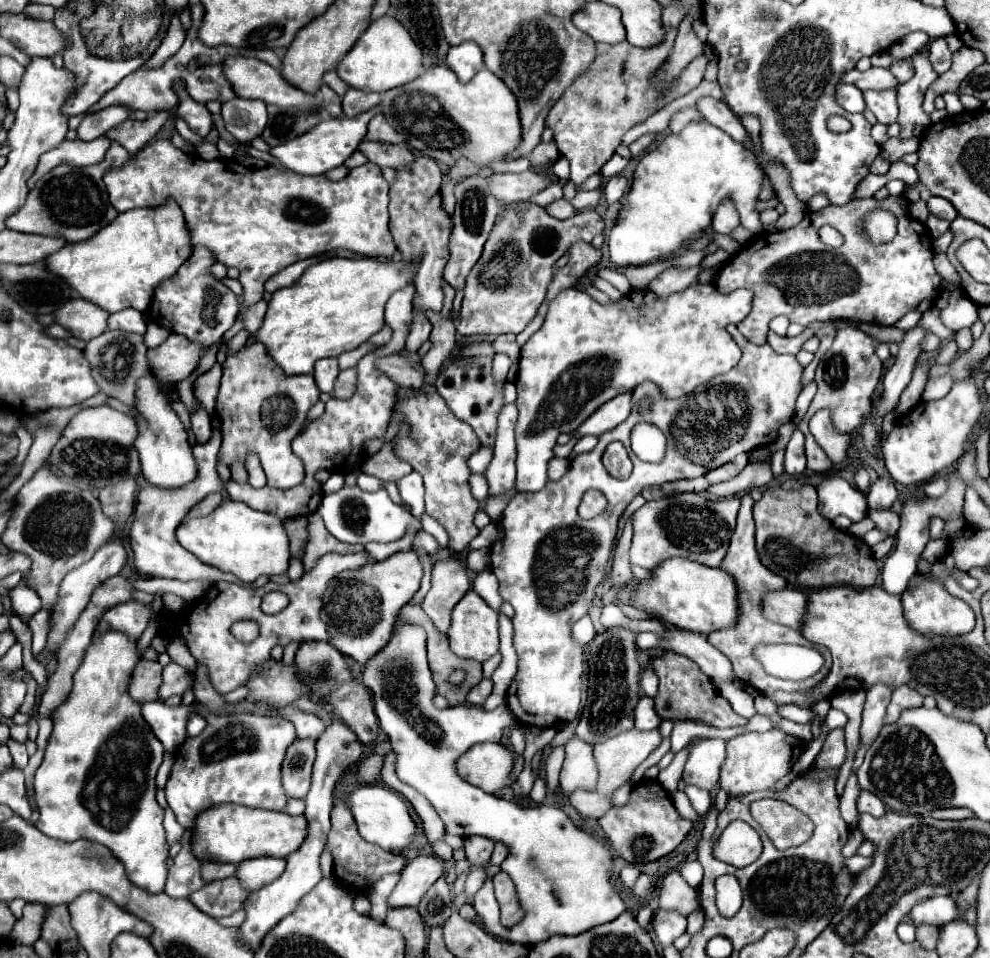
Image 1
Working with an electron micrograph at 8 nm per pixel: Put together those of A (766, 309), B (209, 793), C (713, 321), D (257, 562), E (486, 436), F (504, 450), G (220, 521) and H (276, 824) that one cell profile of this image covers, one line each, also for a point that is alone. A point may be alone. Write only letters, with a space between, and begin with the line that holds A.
A
B
C
D G
E
F
H

